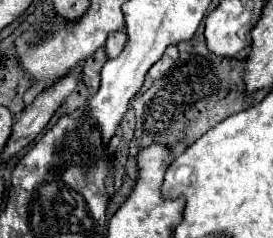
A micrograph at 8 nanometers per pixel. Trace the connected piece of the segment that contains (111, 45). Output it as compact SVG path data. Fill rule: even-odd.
M115 31L115 33L109 33L109 37L107 37L107 41L105 41L105 51L107 51L107 57L109 57L109 59L117 57L117 55L123 51L125 41L127 41L125 31Z

